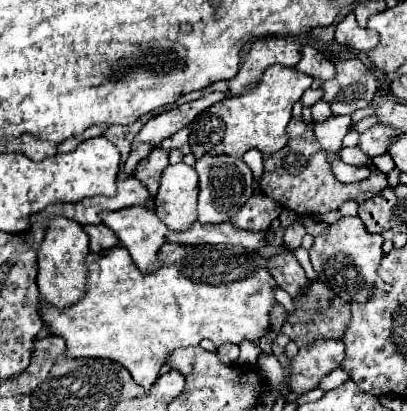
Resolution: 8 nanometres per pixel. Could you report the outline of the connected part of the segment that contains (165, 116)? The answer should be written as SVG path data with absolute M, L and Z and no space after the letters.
M209 93L197 101L191 101L191 103L185 103L181 107L175 107L171 111L165 111L157 117L153 117L141 131L139 135L135 137L133 141L133 147L137 147L139 143L153 143L153 145L159 145L163 139L175 135L179 129L187 127L201 111L205 111L207 107L223 101L231 97L231 93Z

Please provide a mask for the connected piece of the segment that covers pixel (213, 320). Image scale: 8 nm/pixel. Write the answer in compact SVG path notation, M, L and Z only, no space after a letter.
M165 243L163 249L161 249L161 259L163 259L163 267L157 271L157 273L151 273L151 275L143 275L135 263L131 261L131 255L125 247L113 247L111 251L107 251L105 255L95 255L91 253L87 257L87 269L89 269L89 279L87 279L87 295L75 303L73 307L67 307L67 309L55 309L51 305L41 305L41 317L45 321L45 325L51 329L51 335L57 335L57 337L63 337L67 341L67 355L69 357L105 357L105 359L111 359L111 361L117 361L121 363L123 367L129 369L129 373L133 375L133 379L145 389L149 391L155 383L155 379L159 377L159 369L165 365L167 357L175 351L175 349L181 349L181 347L189 347L189 345L199 345L203 339L209 339L213 341L217 347L223 345L223 343L241 343L243 339L247 341L257 341L261 339L269 327L271 327L271 309L275 305L275 297L273 297L273 291L279 287L277 281L273 279L273 275L269 273L267 265L269 265L269 259L257 255L255 251L249 251L245 247L225 247L225 245L177 245L177 243Z

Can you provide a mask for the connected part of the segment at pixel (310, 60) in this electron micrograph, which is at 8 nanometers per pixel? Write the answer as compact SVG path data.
M303 45L303 57L297 63L297 71L311 75L313 79L321 79L321 81L329 81L335 77L335 65L329 63L329 59L323 57L323 53L319 53L317 49L313 49L311 45Z

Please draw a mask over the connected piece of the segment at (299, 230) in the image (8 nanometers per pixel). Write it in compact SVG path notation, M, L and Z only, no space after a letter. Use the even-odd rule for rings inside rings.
M295 221L287 231L285 231L285 237L283 237L283 243L289 251L295 251L299 245L301 245L301 239L305 235L305 227L301 221Z

